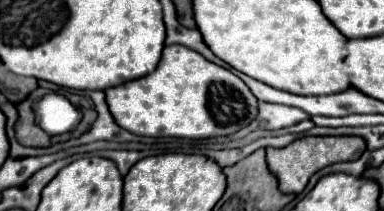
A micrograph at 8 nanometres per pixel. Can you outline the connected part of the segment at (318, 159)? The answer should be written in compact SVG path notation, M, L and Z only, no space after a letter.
M303 137L283 149L267 147L267 165L269 165L269 171L275 173L275 177L279 181L279 189L283 193L297 195L305 189L311 175L317 173L319 169L323 169L331 163L339 163L339 161L359 159L363 151L365 151L363 137Z

